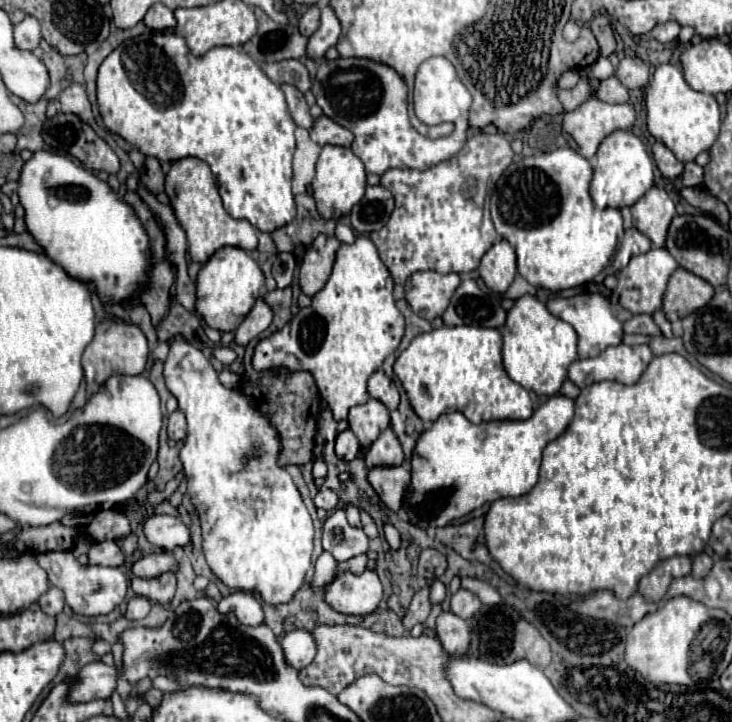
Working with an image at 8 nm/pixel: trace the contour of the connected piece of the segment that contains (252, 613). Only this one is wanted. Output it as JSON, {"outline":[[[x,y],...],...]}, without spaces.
{"outline":[[[233,592],[231,596],[221,598],[221,602],[217,604],[217,610],[221,614],[227,614],[231,610],[237,616],[237,620],[241,620],[241,624],[259,626],[263,622],[261,602],[249,592]]]}

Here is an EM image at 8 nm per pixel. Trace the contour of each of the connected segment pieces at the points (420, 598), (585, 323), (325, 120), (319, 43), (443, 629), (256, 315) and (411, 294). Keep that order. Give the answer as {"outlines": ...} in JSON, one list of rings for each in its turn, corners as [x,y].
{"outlines":[[[[423,588],[423,590],[419,590],[419,592],[413,596],[413,602],[411,602],[407,614],[403,616],[405,632],[411,632],[411,628],[413,628],[415,624],[423,624],[425,618],[429,616],[429,612],[431,612],[429,588]]],[[[579,294],[573,298],[555,298],[547,300],[547,308],[553,316],[569,322],[579,336],[579,358],[591,358],[601,354],[605,348],[615,346],[621,342],[623,324],[613,316],[611,304],[601,294]]],[[[321,116],[315,120],[315,126],[311,130],[311,140],[317,142],[319,146],[327,146],[327,144],[351,146],[353,134],[347,128],[333,122],[329,116]]],[[[321,4],[321,26],[319,30],[309,38],[307,52],[311,58],[323,58],[327,48],[335,46],[341,34],[341,24],[339,18],[335,16],[333,8],[329,4]]],[[[453,612],[437,616],[437,638],[449,656],[465,656],[469,650],[469,626]]],[[[259,298],[255,302],[253,310],[249,312],[249,316],[237,328],[237,332],[235,332],[235,344],[247,346],[255,336],[259,336],[271,324],[271,318],[273,318],[271,308],[263,302],[263,298]]],[[[415,272],[405,284],[405,300],[415,314],[425,320],[433,320],[443,316],[459,282],[459,274]]]]}

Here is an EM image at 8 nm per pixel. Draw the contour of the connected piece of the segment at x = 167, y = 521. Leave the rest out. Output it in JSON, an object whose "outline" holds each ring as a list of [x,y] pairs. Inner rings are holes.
{"outline":[[[151,514],[145,522],[143,522],[143,532],[145,538],[159,548],[175,548],[175,546],[185,546],[191,536],[187,526],[175,518],[175,516],[161,516],[161,514]]]}

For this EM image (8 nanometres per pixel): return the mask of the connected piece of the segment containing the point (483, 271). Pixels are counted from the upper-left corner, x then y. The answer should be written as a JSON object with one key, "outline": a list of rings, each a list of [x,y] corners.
{"outline":[[[507,240],[495,242],[479,264],[479,276],[495,292],[505,292],[517,274],[515,250]]]}

